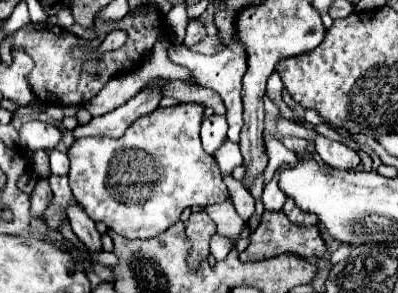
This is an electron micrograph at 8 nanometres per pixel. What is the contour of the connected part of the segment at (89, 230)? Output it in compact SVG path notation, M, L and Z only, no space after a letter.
M77 202L67 206L67 216L69 216L71 228L77 234L77 238L89 250L101 250L101 240L99 240L99 232L95 230L95 222L85 214L85 210Z

